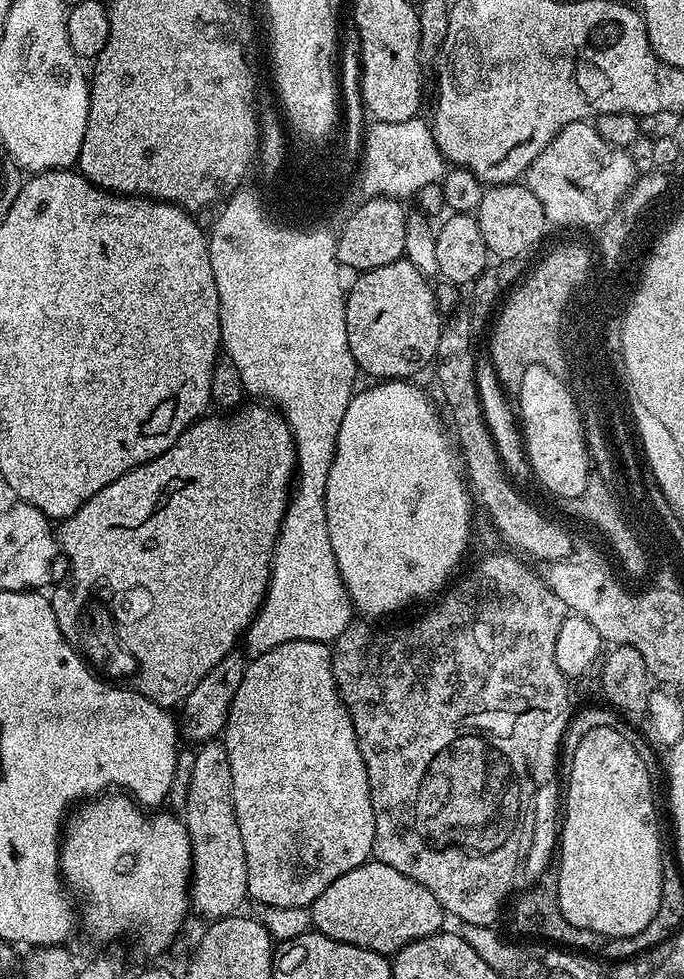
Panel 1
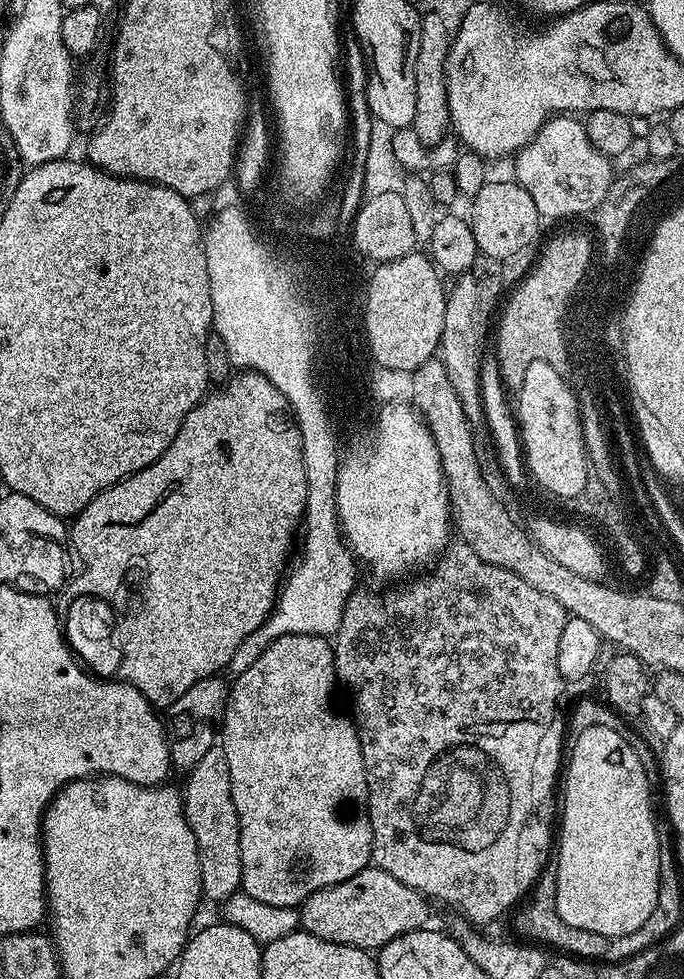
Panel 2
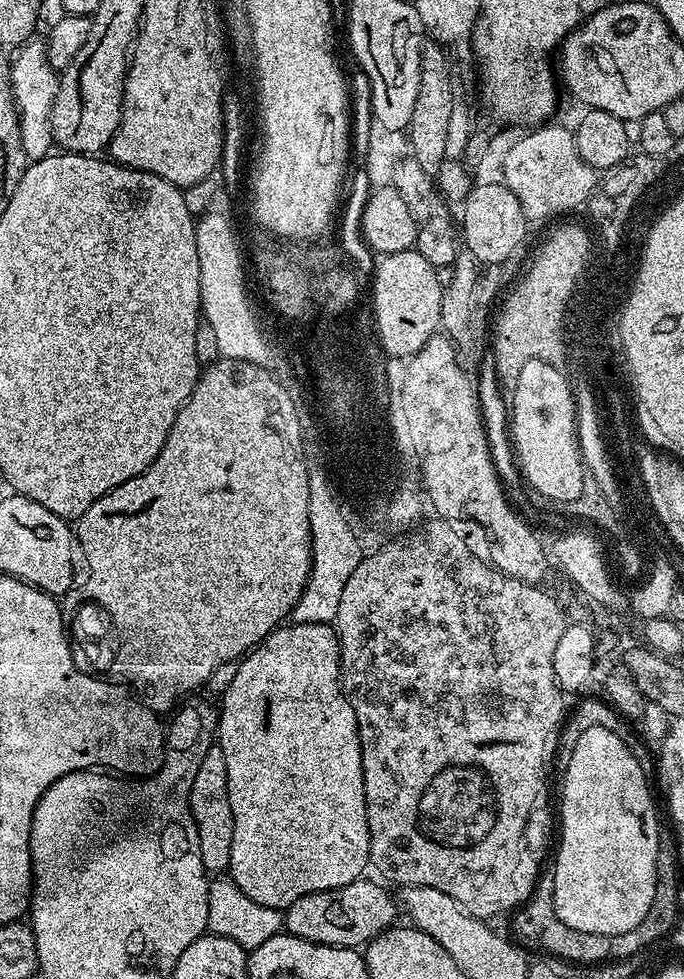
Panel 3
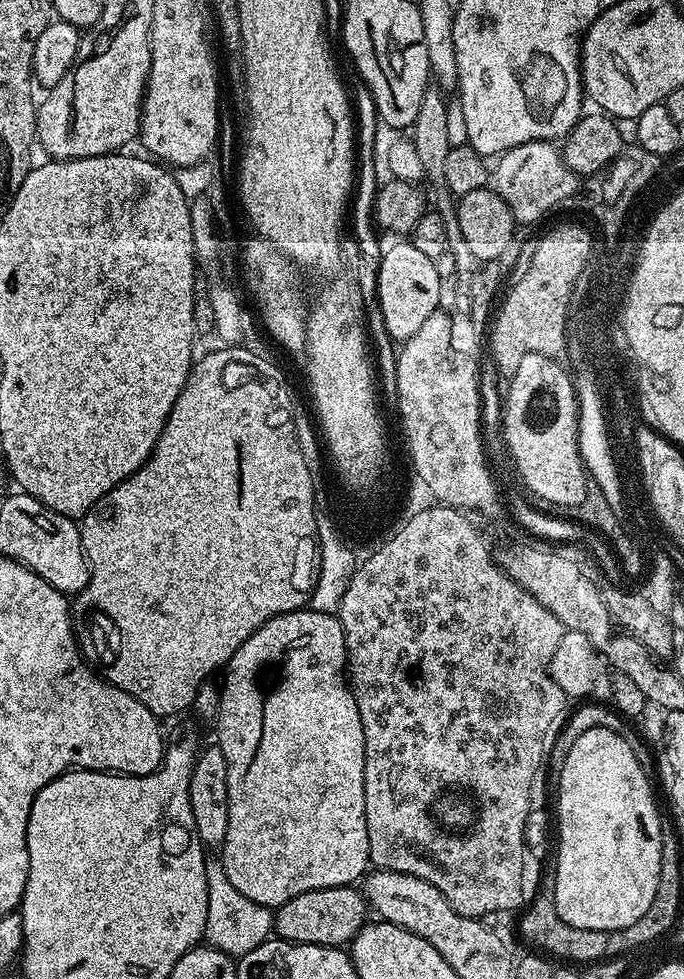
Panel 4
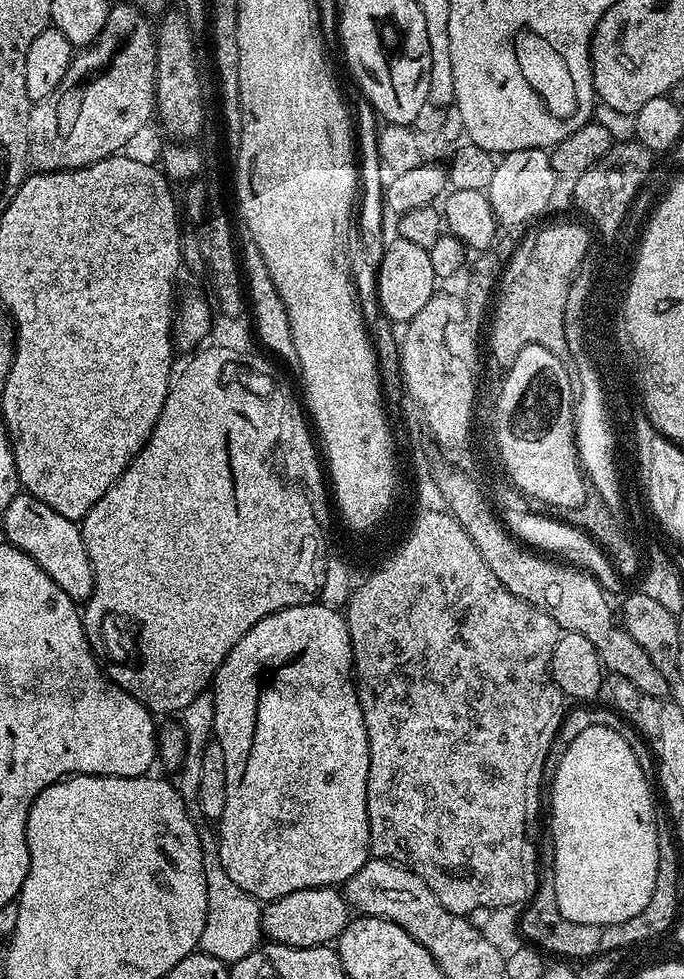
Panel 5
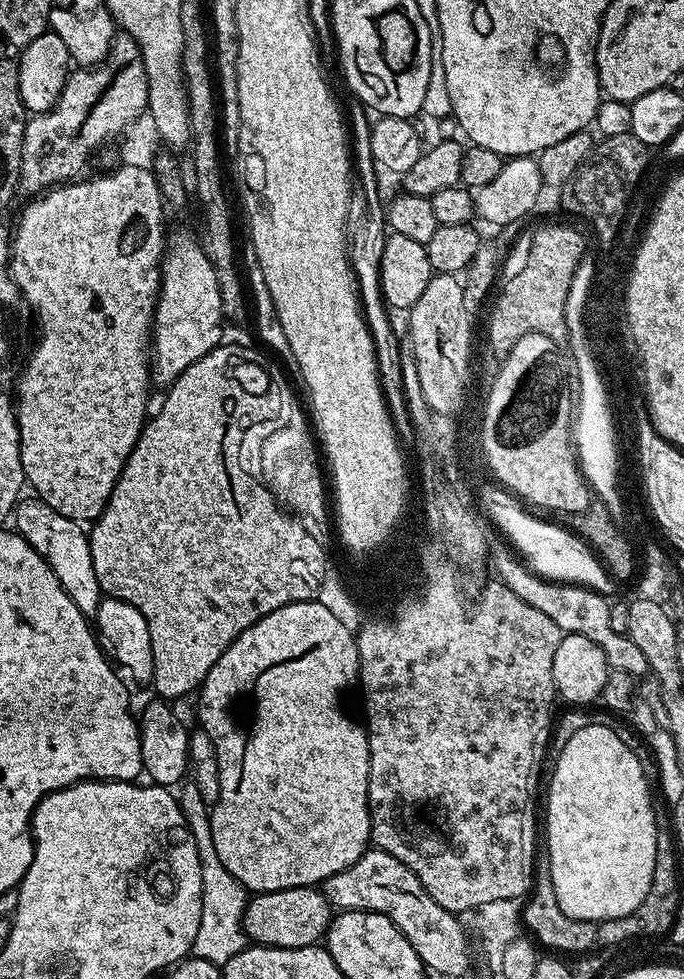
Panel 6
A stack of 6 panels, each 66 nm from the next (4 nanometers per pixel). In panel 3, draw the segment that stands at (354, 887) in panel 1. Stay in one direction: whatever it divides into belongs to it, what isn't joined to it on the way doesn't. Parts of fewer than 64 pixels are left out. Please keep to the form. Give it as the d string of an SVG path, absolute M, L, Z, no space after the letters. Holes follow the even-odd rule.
M361 878L334 890L322 890L298 898L284 912L287 935L297 936L306 942L325 944L331 948L363 949L375 936L397 923L398 900L369 878Z

